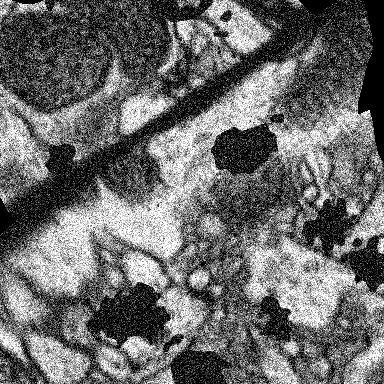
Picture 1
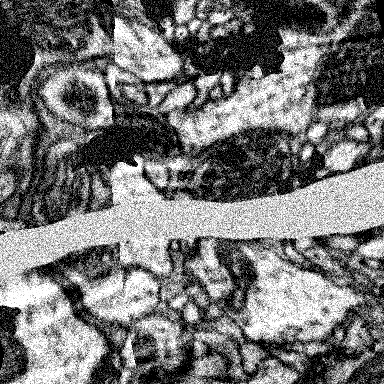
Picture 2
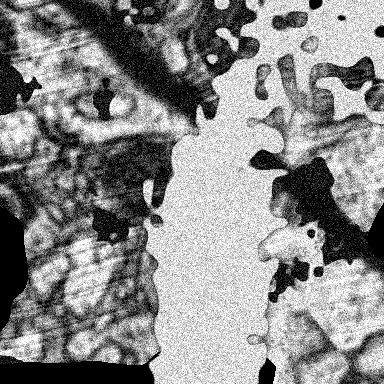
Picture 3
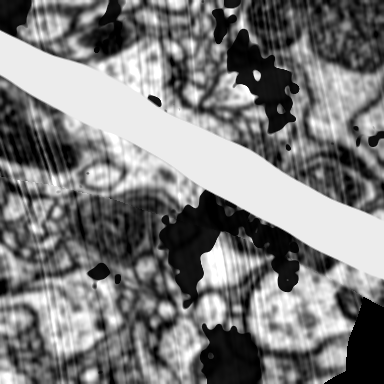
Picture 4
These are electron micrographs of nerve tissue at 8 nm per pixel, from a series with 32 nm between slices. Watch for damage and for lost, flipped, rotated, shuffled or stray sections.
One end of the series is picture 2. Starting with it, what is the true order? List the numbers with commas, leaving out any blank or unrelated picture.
2, 1, 4, 3

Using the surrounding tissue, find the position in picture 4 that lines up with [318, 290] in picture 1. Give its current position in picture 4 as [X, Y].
[55, 314]

